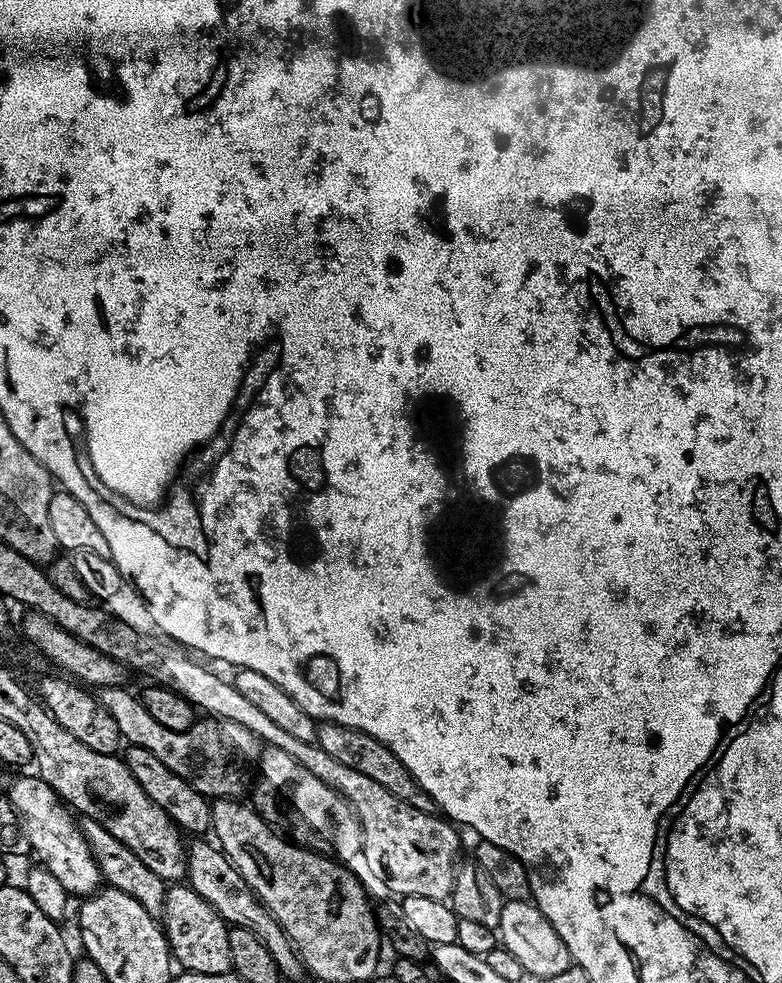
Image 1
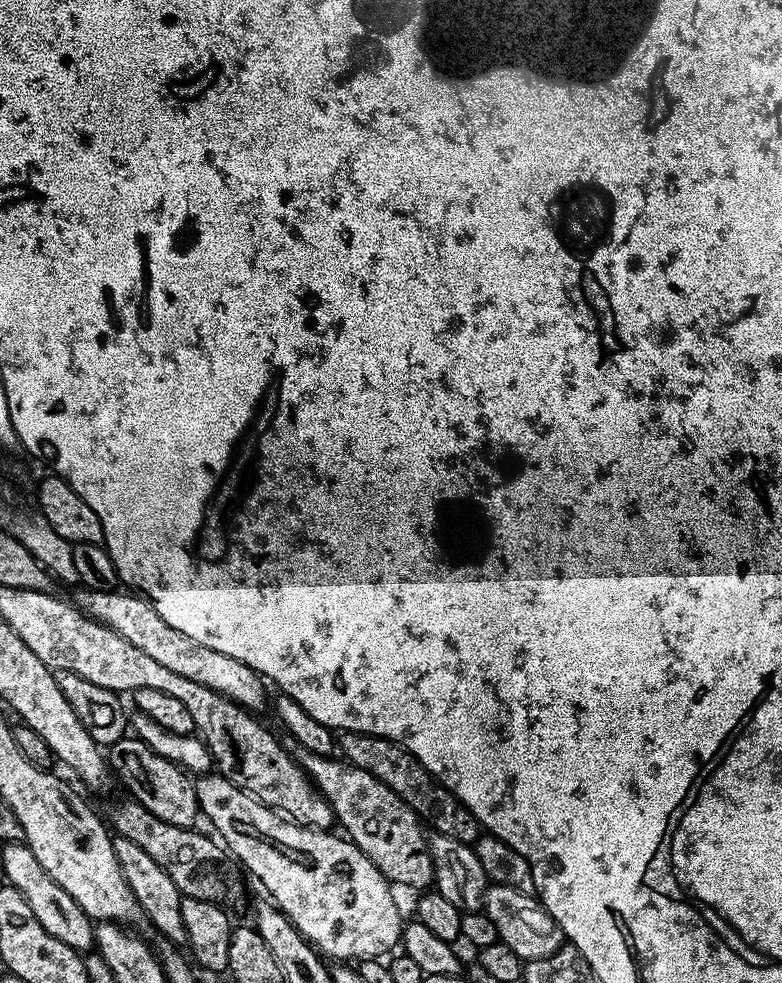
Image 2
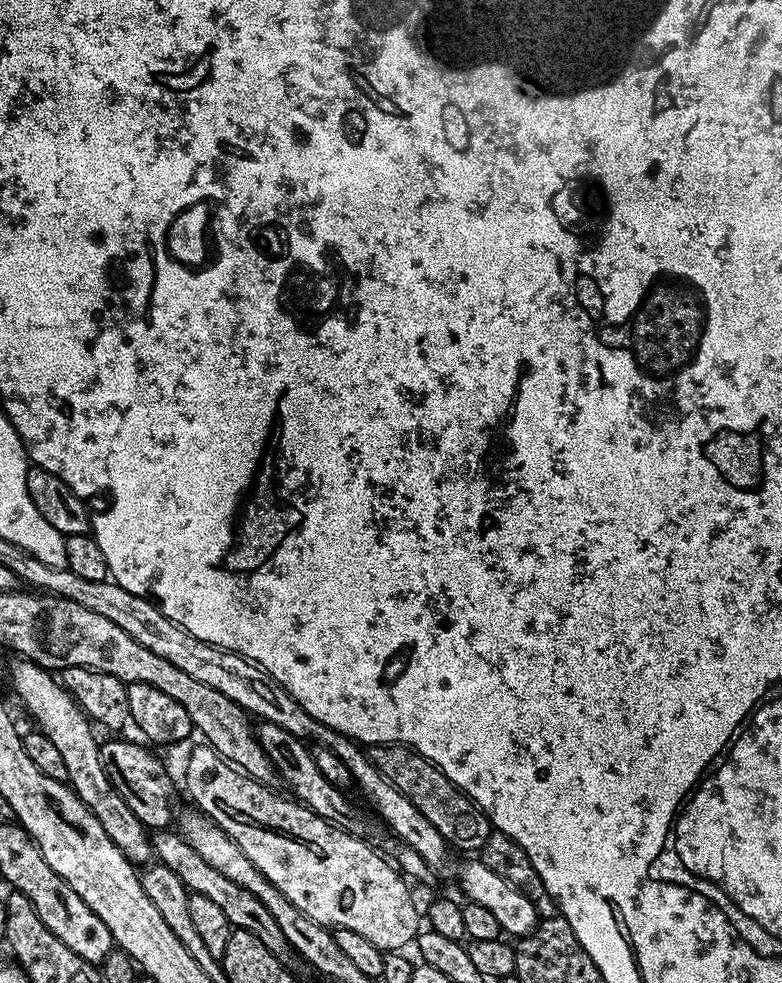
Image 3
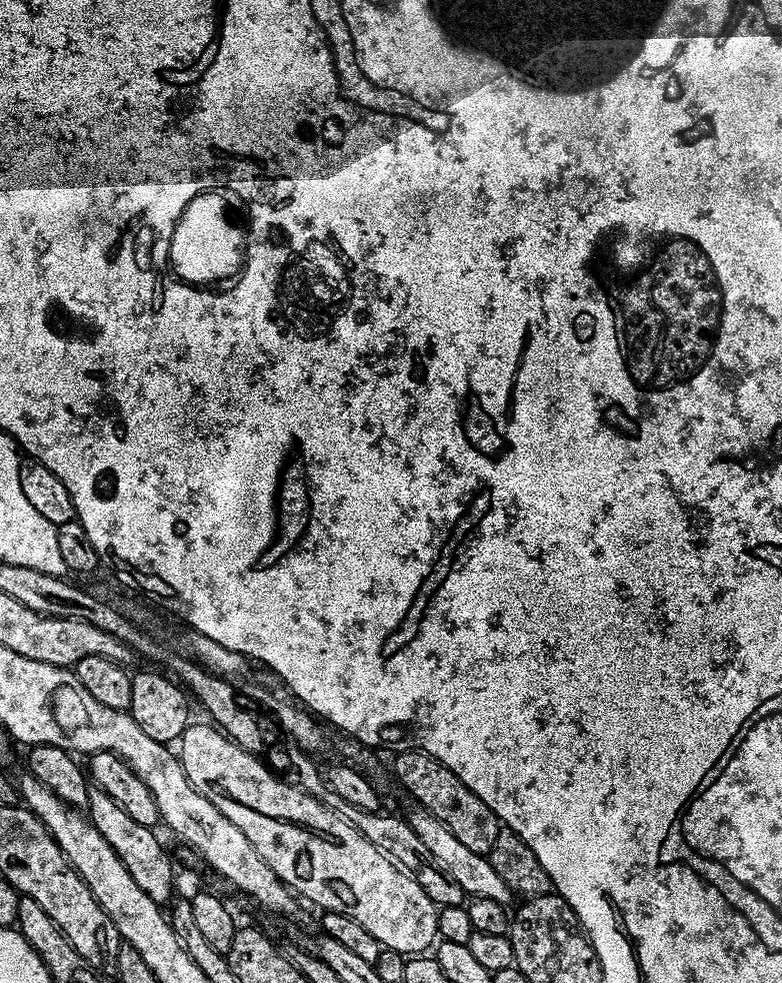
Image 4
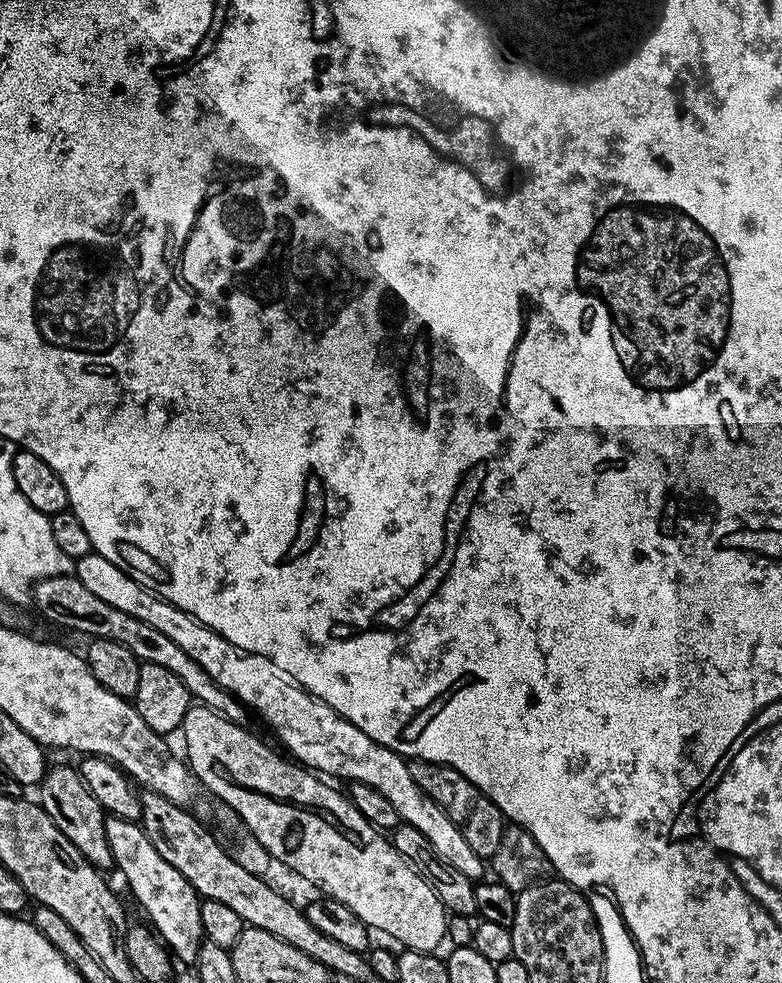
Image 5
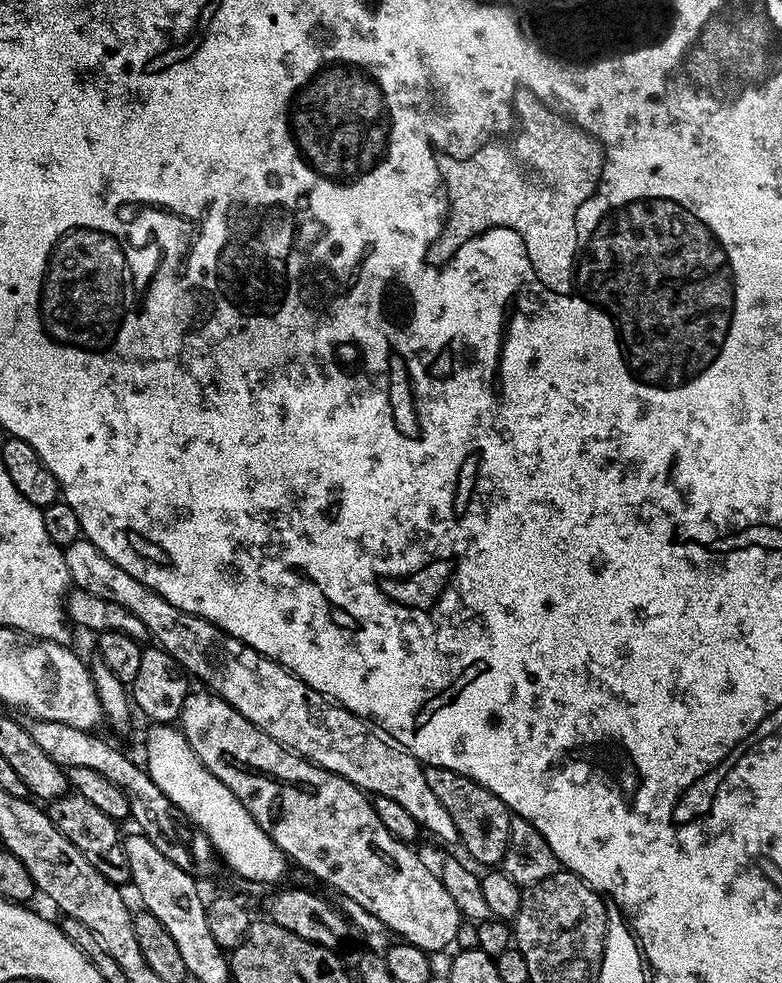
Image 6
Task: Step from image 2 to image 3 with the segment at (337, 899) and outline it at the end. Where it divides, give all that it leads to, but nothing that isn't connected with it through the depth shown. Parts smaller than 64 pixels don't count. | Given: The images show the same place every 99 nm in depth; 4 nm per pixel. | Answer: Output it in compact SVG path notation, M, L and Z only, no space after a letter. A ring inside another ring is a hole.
M199 747L189 754L188 769L184 772L184 784L197 804L193 805L214 821L302 914L333 930L354 930L362 938L370 938L381 950L404 950L415 941L422 928L422 916L416 913L416 904L408 893L409 881L387 859L384 861L374 849L368 848L367 839L343 832L332 821L318 818L306 805L287 795L275 796L273 789L233 768L213 748Z

